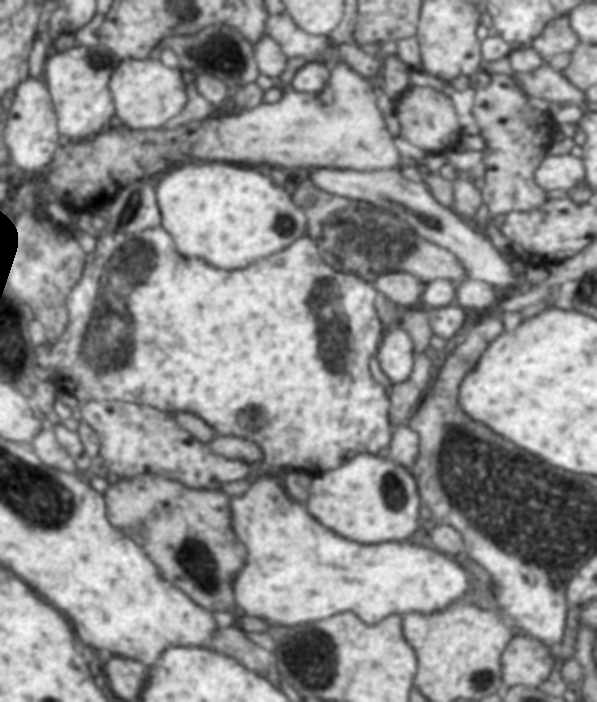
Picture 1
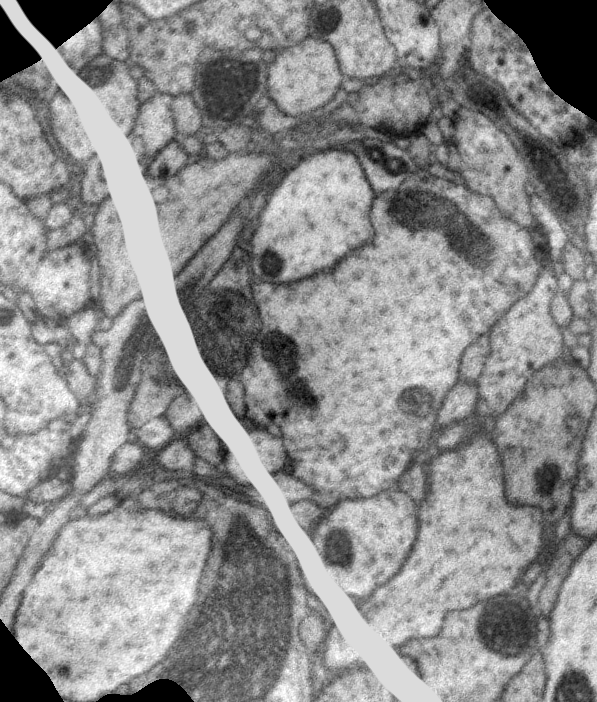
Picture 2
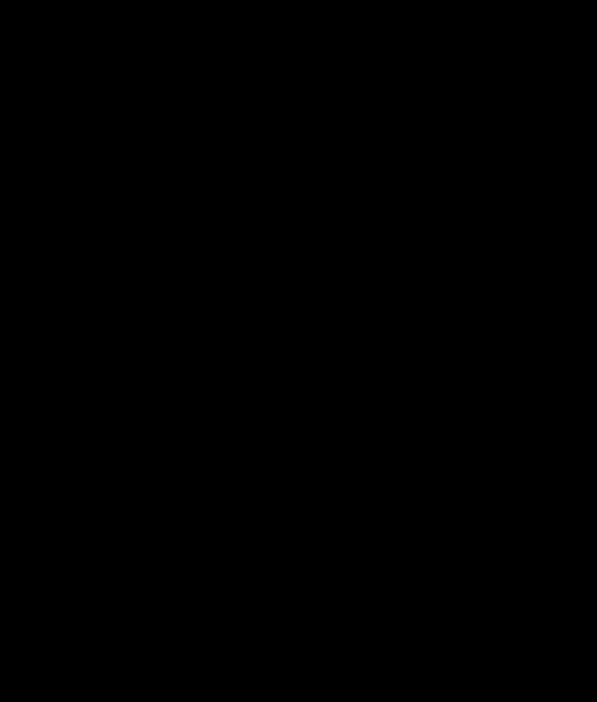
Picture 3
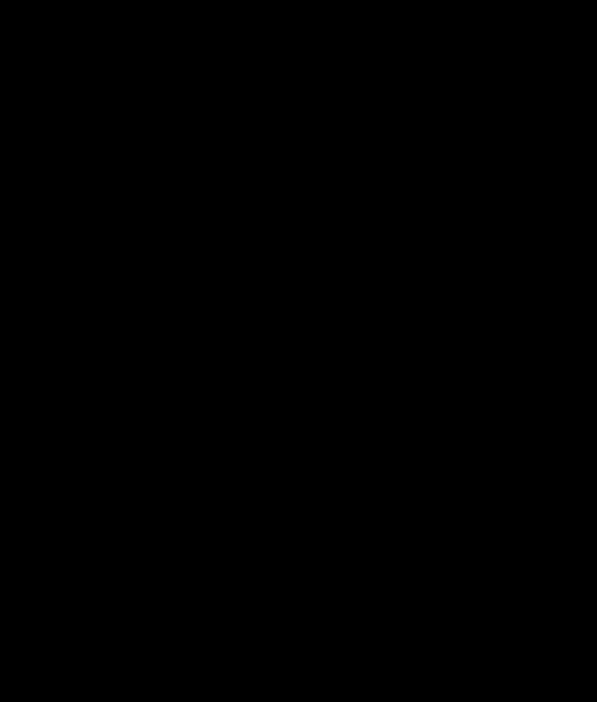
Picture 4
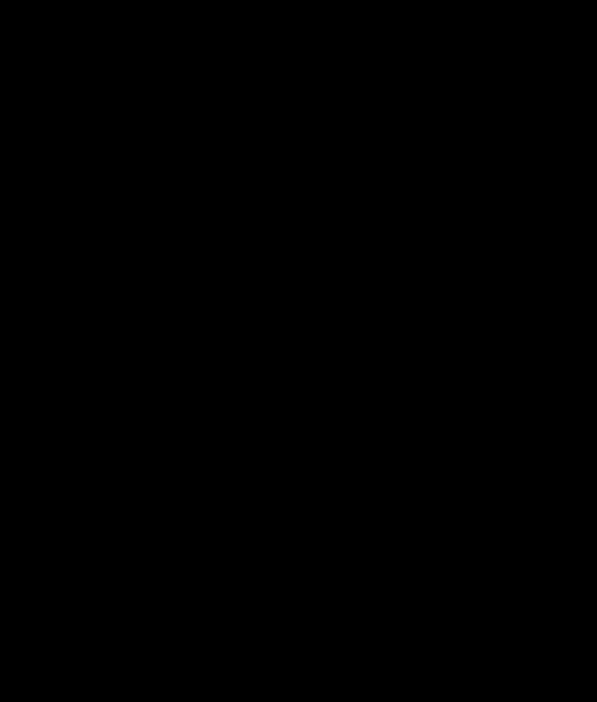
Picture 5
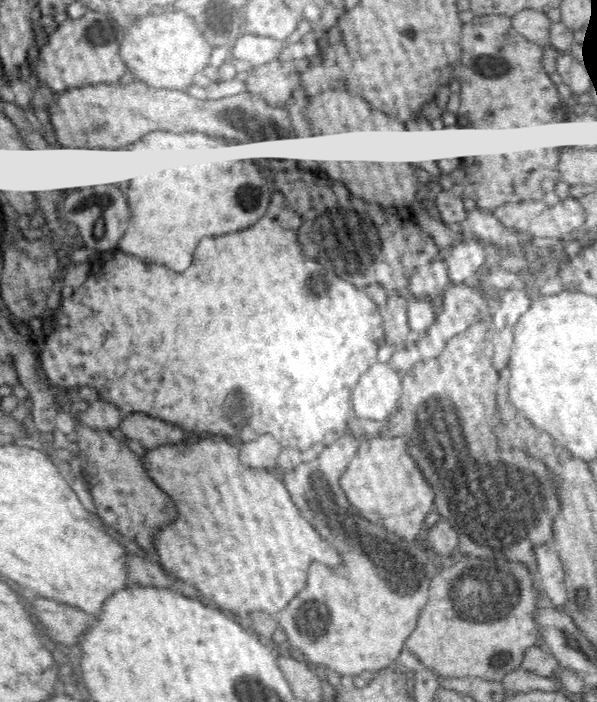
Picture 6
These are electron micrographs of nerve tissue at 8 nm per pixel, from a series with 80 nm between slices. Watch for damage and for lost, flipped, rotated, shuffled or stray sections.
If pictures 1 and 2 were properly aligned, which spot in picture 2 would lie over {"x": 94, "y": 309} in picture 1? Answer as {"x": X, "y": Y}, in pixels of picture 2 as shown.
{"x": 476, "y": 217}

